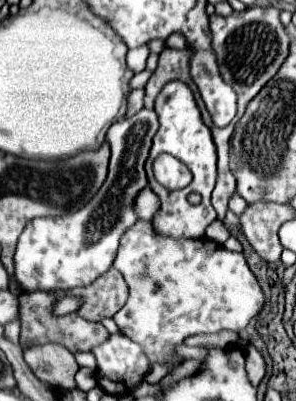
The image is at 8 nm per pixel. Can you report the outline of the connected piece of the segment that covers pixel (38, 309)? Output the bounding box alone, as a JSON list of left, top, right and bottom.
[18,291,108,353]

